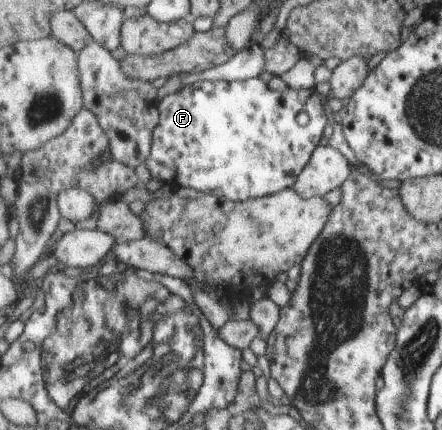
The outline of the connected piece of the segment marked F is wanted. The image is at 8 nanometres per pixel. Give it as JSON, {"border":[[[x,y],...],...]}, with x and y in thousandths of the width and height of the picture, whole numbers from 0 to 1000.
{"border":[[[593,181],[554,188],[457,188],[421,198],[398,219],[364,230],[364,277],[346,307],[346,337],[330,386],[344,414],[380,433],[430,435],[457,451],[554,467],[618,453],[674,423],[742,293],[742,265],[708,207],[615,212]]]}

